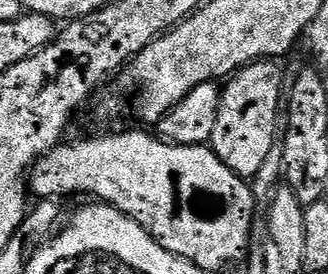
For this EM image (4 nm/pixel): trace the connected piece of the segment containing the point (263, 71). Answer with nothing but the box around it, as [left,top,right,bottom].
[209,61,285,177]

